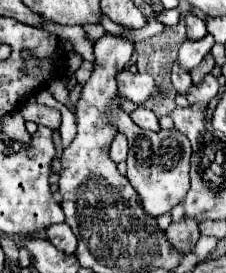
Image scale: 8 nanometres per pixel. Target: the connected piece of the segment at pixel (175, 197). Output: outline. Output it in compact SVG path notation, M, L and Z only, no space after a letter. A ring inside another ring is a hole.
M116 96L108 110L106 110L106 118L108 122L128 138L128 174L126 178L130 180L132 188L138 190L138 196L142 200L142 208L152 216L158 218L162 214L166 214L168 210L172 210L172 206L180 204L182 198L186 196L188 188L190 188L190 178L188 178L188 170L190 170L190 142L184 134L180 134L178 130L158 130L158 132L148 132L138 128L132 118L124 112L122 108L122 100L120 96Z

